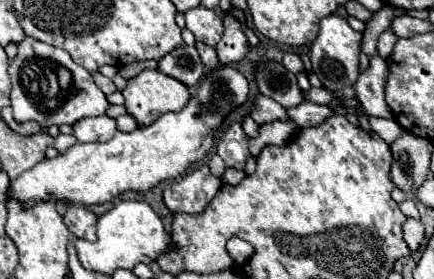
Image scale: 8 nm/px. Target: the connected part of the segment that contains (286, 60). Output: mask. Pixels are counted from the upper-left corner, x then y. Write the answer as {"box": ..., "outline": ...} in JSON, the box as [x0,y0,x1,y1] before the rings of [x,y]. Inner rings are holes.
{"box":[283,51,303,73],"outline":[[[287,51],[287,53],[283,55],[283,65],[285,65],[291,73],[301,73],[301,71],[303,71],[303,63],[301,63],[299,55],[293,53],[293,51]]]}

